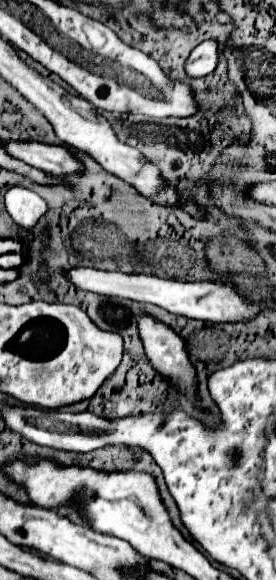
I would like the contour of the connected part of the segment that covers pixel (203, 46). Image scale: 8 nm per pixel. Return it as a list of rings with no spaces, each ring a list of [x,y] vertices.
[[[205,40],[201,42],[185,62],[185,74],[191,78],[203,78],[211,74],[217,66],[217,42]]]

